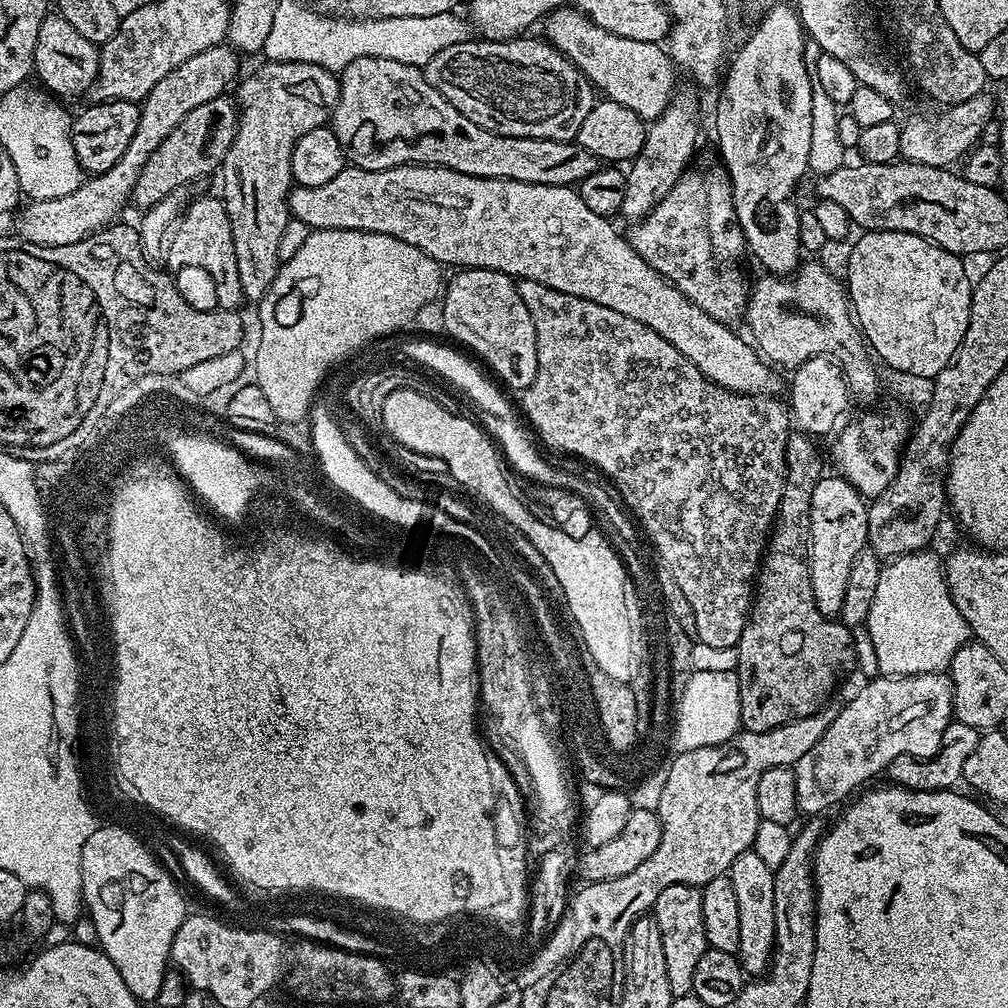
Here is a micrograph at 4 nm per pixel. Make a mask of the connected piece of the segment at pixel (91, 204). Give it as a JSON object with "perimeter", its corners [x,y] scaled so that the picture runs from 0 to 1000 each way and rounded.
{"perimeter":[[[221,43],[204,50],[200,54],[192,54],[192,58],[185,58],[185,62],[181,62],[181,65],[169,69],[169,73],[165,73],[165,77],[161,77],[161,81],[157,81],[157,85],[153,85],[153,89],[149,89],[149,93],[139,103],[137,126],[129,139],[129,145],[124,153],[121,153],[117,161],[109,169],[86,176],[79,183],[77,188],[63,193],[60,197],[29,199],[26,202],[26,208],[16,218],[17,226],[14,226],[15,231],[21,237],[34,240],[35,243],[71,243],[73,240],[81,239],[87,234],[94,233],[100,227],[112,221],[116,217],[115,212],[122,206],[123,202],[126,203],[128,201],[133,182],[144,167],[146,158],[164,140],[165,134],[169,133],[173,126],[177,125],[177,121],[181,117],[185,117],[185,113],[188,113],[188,109],[193,109],[195,105],[201,105],[202,102],[208,101],[208,97],[216,97],[223,94],[229,88],[226,86],[229,85],[230,78],[232,78],[232,83],[235,76],[239,74],[237,59],[239,60],[239,57],[234,49],[225,43]]]}

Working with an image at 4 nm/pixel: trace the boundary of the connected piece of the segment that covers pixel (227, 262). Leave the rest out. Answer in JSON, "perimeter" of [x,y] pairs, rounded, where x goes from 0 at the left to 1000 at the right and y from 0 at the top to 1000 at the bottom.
{"perimeter":[[[202,194],[182,207],[181,213],[169,234],[171,258],[179,266],[195,266],[210,277],[214,298],[219,307],[237,307],[242,298],[240,284],[236,280],[236,264],[232,256],[232,240],[228,228],[228,216],[222,210],[221,197]]]}

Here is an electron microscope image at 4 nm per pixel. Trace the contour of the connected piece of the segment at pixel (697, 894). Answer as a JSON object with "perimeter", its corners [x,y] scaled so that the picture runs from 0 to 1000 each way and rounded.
{"perimeter":[[[688,877],[661,879],[653,887],[649,908],[657,927],[657,946],[661,946],[661,970],[665,974],[668,989],[681,988],[688,978],[688,962],[696,946],[703,940],[700,931],[700,915],[696,909],[696,884]]]}

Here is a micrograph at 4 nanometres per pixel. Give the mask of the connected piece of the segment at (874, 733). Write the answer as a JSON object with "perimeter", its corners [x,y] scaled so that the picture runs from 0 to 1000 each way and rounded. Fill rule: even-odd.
{"perimeter":[[[924,667],[911,671],[871,670],[868,674],[862,674],[855,679],[857,680],[846,688],[845,695],[833,707],[831,705],[828,707],[819,728],[815,728],[815,732],[812,732],[812,736],[804,740],[804,744],[800,744],[800,748],[792,752],[788,760],[792,803],[797,809],[799,806],[799,811],[810,812],[817,808],[813,806],[827,801],[828,798],[836,799],[846,787],[862,777],[860,774],[864,770],[869,770],[872,766],[874,769],[881,763],[887,752],[892,750],[920,752],[927,749],[933,745],[935,728],[938,720],[945,717],[944,677],[937,667]]]}

